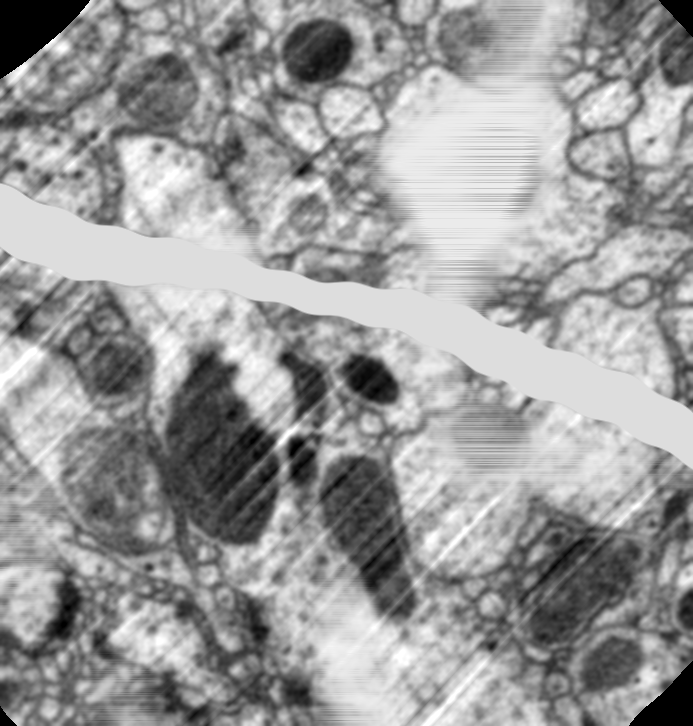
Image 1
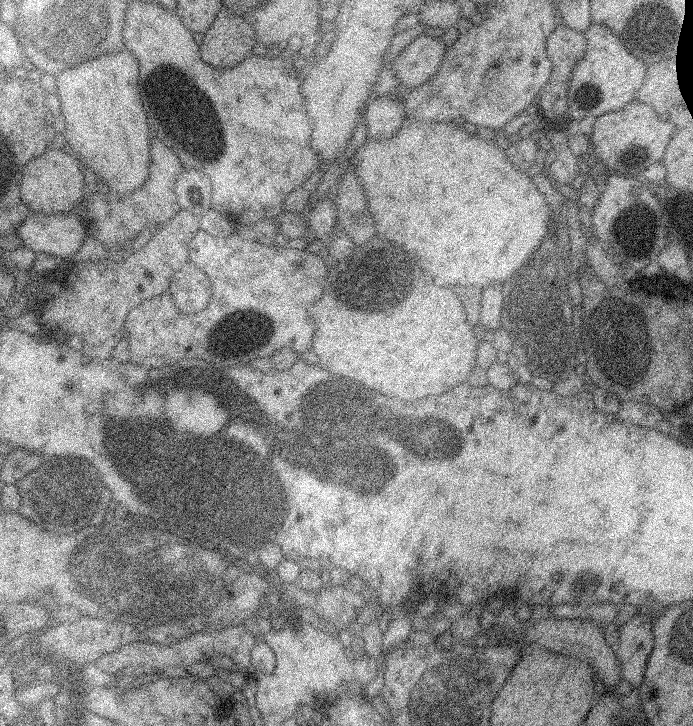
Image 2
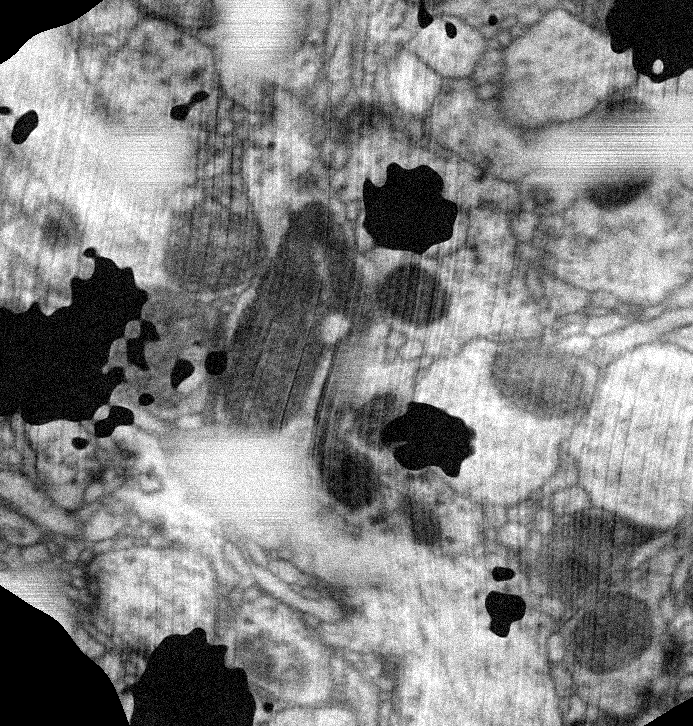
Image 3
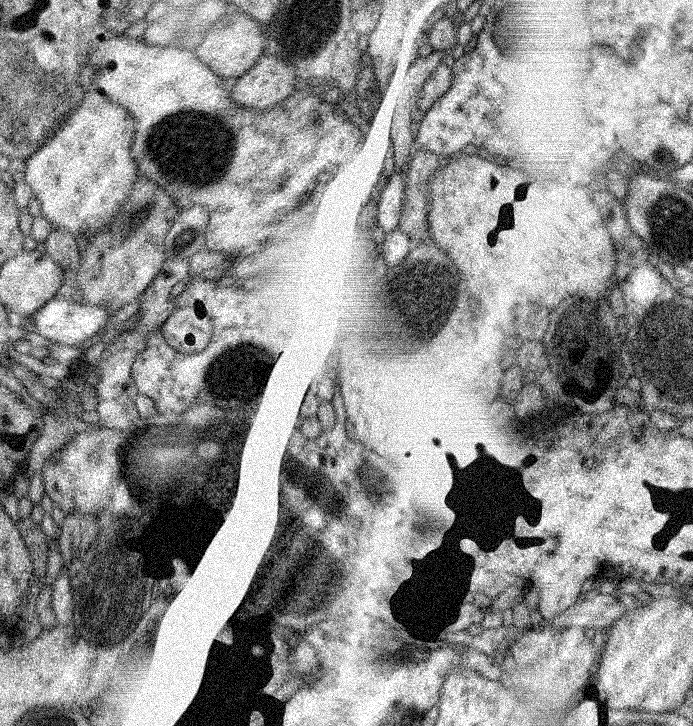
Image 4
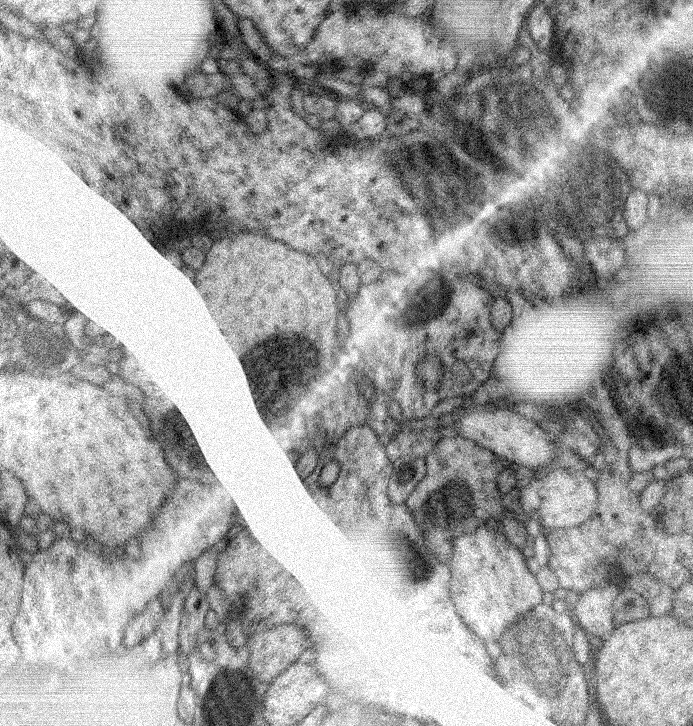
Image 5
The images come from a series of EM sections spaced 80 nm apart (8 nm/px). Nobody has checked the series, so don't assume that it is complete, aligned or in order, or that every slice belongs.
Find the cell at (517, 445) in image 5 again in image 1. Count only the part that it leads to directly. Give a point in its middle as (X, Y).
(301, 123)

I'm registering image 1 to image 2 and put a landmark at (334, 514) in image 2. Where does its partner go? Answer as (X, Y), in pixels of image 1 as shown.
(282, 575)

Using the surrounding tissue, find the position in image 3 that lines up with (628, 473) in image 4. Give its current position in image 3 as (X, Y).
(497, 643)

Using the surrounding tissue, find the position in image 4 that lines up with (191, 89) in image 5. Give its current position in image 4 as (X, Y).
(515, 588)

